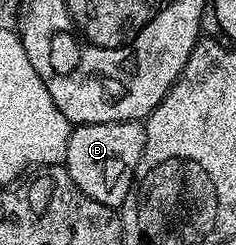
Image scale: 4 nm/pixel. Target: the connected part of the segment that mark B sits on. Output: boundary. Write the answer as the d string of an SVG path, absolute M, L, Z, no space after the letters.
M138 121L77 125L72 130L62 165L87 197L119 210L132 186L144 150L144 126Z

